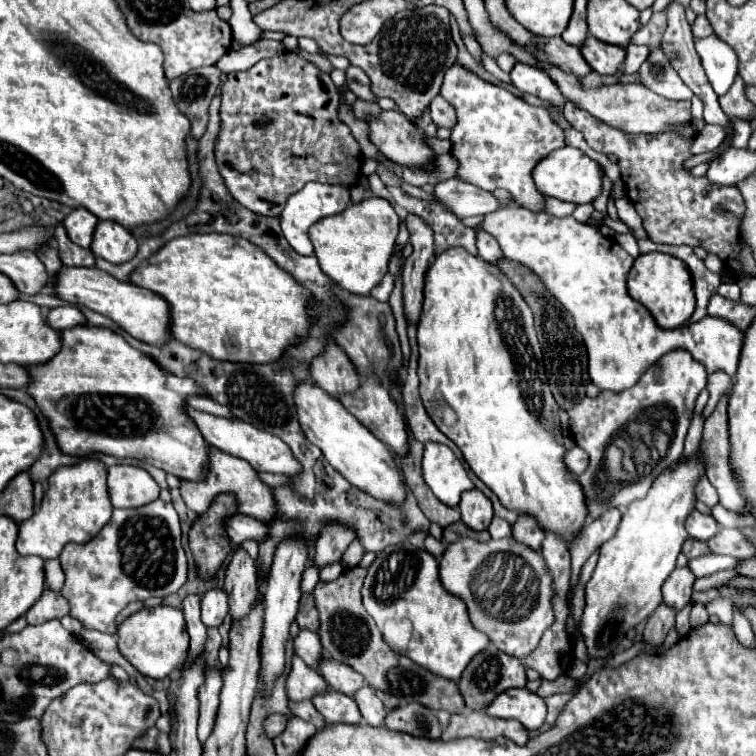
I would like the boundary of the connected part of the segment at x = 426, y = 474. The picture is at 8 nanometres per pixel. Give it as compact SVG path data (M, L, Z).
M425 444L423 452L423 478L431 492L449 506L459 504L459 496L465 490L473 490L463 464L455 458L453 450L445 444Z

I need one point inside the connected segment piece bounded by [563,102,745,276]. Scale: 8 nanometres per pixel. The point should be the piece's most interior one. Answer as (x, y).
(676, 208)

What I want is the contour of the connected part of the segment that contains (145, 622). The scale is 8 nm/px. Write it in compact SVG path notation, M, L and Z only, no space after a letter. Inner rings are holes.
M171 606L143 608L137 614L129 616L117 630L121 654L143 674L155 680L171 676L177 668L187 662L189 652L189 634L185 632L185 616L181 610Z

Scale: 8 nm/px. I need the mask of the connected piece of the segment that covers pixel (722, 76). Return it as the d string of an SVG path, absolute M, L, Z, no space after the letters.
M715 34L707 36L707 38L693 38L695 42L695 50L703 62L705 74L709 78L709 82L713 84L713 90L717 92L717 96L723 96L735 76L737 76L737 54L735 50L725 44L723 40L719 40Z

